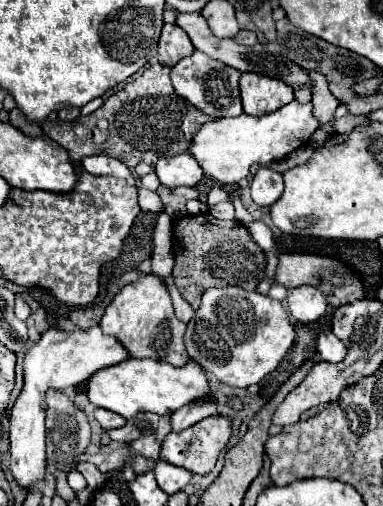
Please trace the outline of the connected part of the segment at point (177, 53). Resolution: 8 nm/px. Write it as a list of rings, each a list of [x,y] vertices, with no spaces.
[[[164,24],[158,40],[158,62],[162,66],[174,66],[180,58],[194,50],[188,34],[178,24]]]

